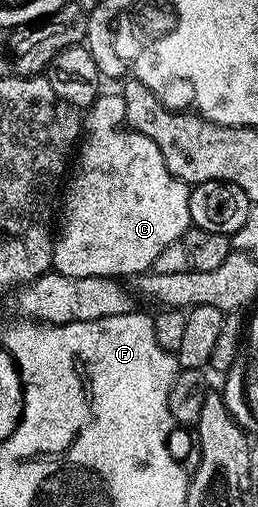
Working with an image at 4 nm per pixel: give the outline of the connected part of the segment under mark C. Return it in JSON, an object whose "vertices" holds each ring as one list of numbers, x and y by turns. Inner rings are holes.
{"vertices":[[101,93,83,115,74,165,62,194,64,227,61,230,59,227,58,237,52,247,55,273,71,278,98,276,117,280,127,279,127,274,143,274,151,271,154,260,170,245,179,243,192,225,189,183,174,177,170,168,166,168,166,160,162,160,162,152,158,152,158,144,133,130,127,120,126,104,119,93]]}

